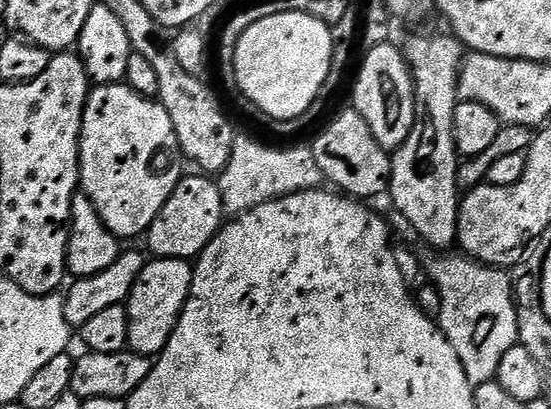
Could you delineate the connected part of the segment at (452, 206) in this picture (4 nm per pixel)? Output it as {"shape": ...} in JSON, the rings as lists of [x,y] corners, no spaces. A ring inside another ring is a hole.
{"shape":[[[454,35],[423,36],[405,47],[405,59],[415,81],[415,129],[391,156],[389,197],[411,228],[435,250],[451,250],[459,238],[461,157],[455,151],[455,107],[459,99],[459,69],[463,66],[464,45]]]}

